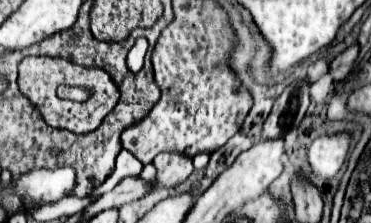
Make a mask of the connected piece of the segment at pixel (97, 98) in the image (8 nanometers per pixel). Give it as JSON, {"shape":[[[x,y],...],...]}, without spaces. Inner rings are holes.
{"shape":[[[28,56],[28,58],[24,58],[22,64],[20,64],[18,88],[42,112],[42,118],[48,122],[48,126],[70,130],[70,132],[76,132],[76,134],[96,130],[100,126],[100,122],[106,118],[106,114],[118,102],[118,88],[105,70],[74,66],[72,62],[68,62],[64,58],[50,58],[50,56]],[[62,84],[85,87],[91,92],[91,95],[86,102],[60,100],[56,96],[56,88]]]}

